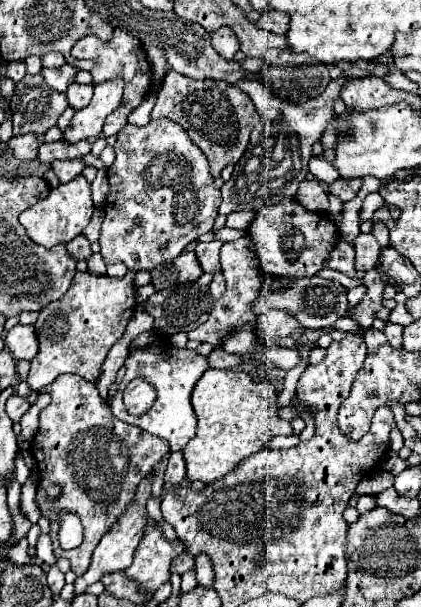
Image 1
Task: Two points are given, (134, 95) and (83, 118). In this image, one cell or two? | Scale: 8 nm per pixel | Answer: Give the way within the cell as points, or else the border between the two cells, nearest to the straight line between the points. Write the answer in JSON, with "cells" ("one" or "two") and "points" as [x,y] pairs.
{"cells":"two","points":[[94,85],[105,83],[118,77],[121,77],[125,83],[125,92],[121,105],[106,119],[102,134]]}

